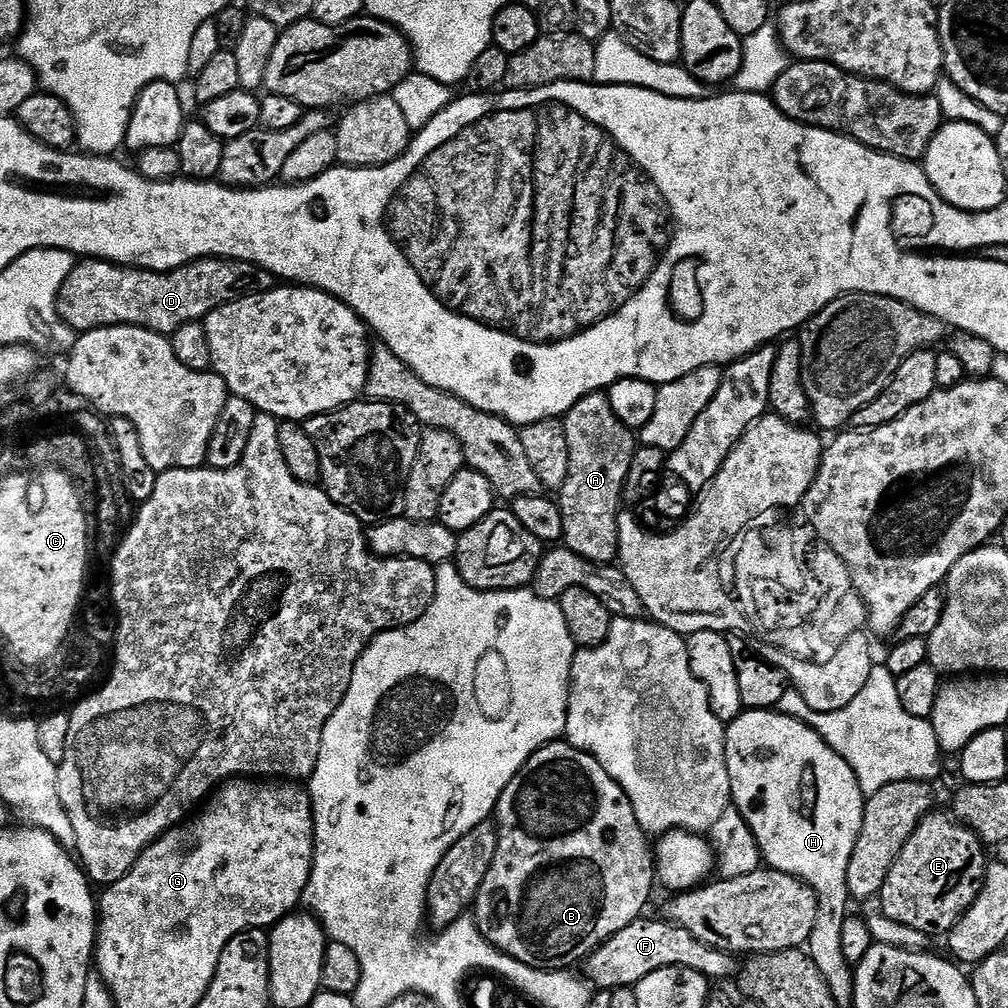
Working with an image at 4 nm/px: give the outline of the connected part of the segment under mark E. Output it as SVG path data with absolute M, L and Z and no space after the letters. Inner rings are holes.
M929 811L911 829L912 837L905 839L904 849L896 852L896 861L878 897L878 908L902 926L927 934L948 934L965 919L964 908L979 901L990 859L975 832L961 826L955 815L936 811Z

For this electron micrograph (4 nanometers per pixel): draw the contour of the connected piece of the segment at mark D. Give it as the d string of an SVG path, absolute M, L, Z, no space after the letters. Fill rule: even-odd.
M84 258L73 267L66 278L62 290L56 299L56 312L61 320L79 334L95 328L109 328L119 324L134 324L137 328L148 328L151 332L173 334L188 323L203 321L208 313L231 300L255 293L257 290L268 292L274 287L271 272L261 270L251 260L226 260L223 258L205 258L184 264L173 272L149 272L147 268L114 264L110 260Z

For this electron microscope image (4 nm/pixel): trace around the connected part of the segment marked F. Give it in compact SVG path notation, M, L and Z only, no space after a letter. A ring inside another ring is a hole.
M641 918L630 922L630 926L618 930L618 934L614 934L588 957L587 979L597 989L631 988L638 982L642 982L642 978L654 974L654 970L663 968L689 968L707 976L712 982L724 980L732 971L732 975L737 971L738 960L733 953L714 950L698 942L698 938L694 938L694 934L690 934L688 930L682 930L676 924L669 924L663 918L648 919Z

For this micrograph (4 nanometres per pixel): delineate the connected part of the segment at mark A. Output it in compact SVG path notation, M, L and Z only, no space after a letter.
M603 391L582 396L569 412L564 413L562 419L566 430L566 446L570 446L570 474L558 490L558 503L564 527L563 543L574 554L595 564L608 566L620 555L620 513L624 484L628 481L632 469L638 440L633 429L625 426L618 414L614 414L614 406L610 406Z

